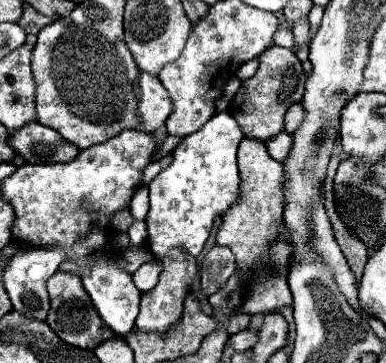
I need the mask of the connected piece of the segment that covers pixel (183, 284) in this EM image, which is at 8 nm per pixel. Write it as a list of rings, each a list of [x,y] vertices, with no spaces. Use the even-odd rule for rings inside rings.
[[[178,249],[174,251],[174,257],[176,261],[170,261],[170,259],[164,259],[162,265],[164,265],[164,271],[160,275],[158,285],[144,293],[142,295],[142,301],[140,301],[140,313],[136,317],[136,327],[140,331],[168,331],[182,315],[182,301],[188,293],[188,287],[192,283],[192,279],[196,277],[196,261],[194,259],[186,259]]]

